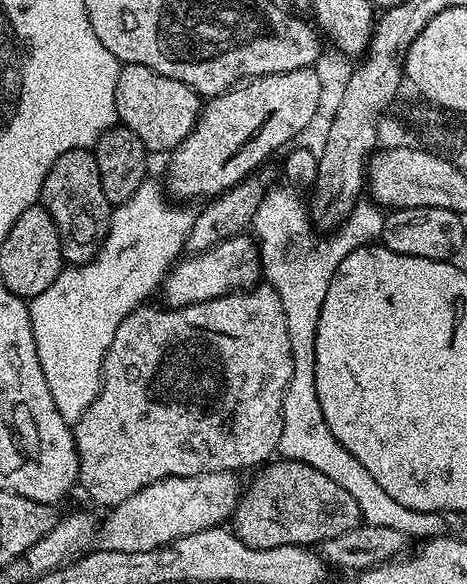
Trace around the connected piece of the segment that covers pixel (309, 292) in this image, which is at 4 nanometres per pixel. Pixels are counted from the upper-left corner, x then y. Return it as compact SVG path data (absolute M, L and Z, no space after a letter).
M271 188L267 192L256 211L252 226L258 256L262 259L263 278L274 288L276 295L280 295L280 303L284 303L288 339L292 342L294 366L292 379L288 379L284 395L278 453L287 461L299 461L320 471L320 475L328 475L332 483L344 487L344 491L356 499L365 524L396 527L396 531L404 531L409 535L412 531L412 510L396 503L396 499L388 495L388 491L384 491L376 479L372 479L364 463L360 463L360 459L356 459L356 455L348 452L336 439L336 435L332 435L332 427L328 427L324 411L320 411L320 399L316 395L316 327L320 323L324 295L328 295L328 287L340 263L344 263L344 259L361 245L369 245L381 238L383 210L369 200L359 200L337 229L329 235L319 235L312 224L307 202L302 202L294 194L297 192L293 188L285 188Z

